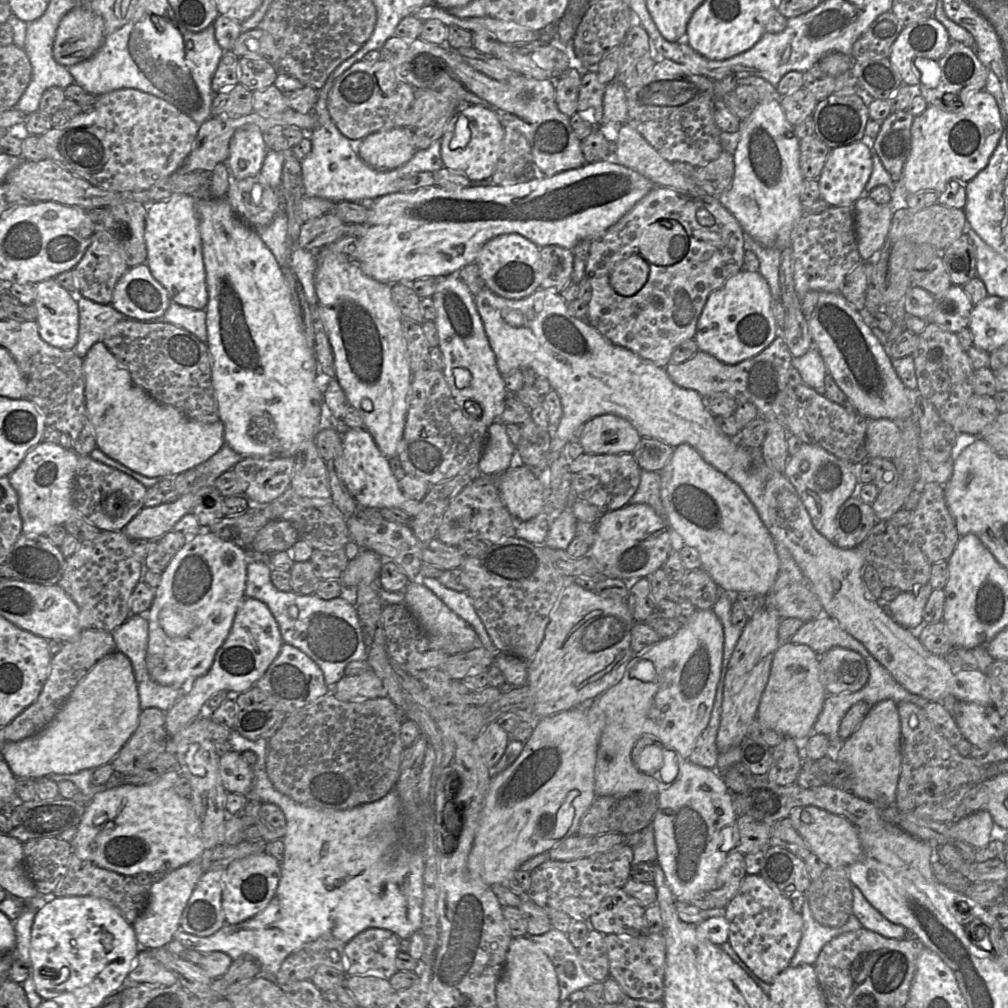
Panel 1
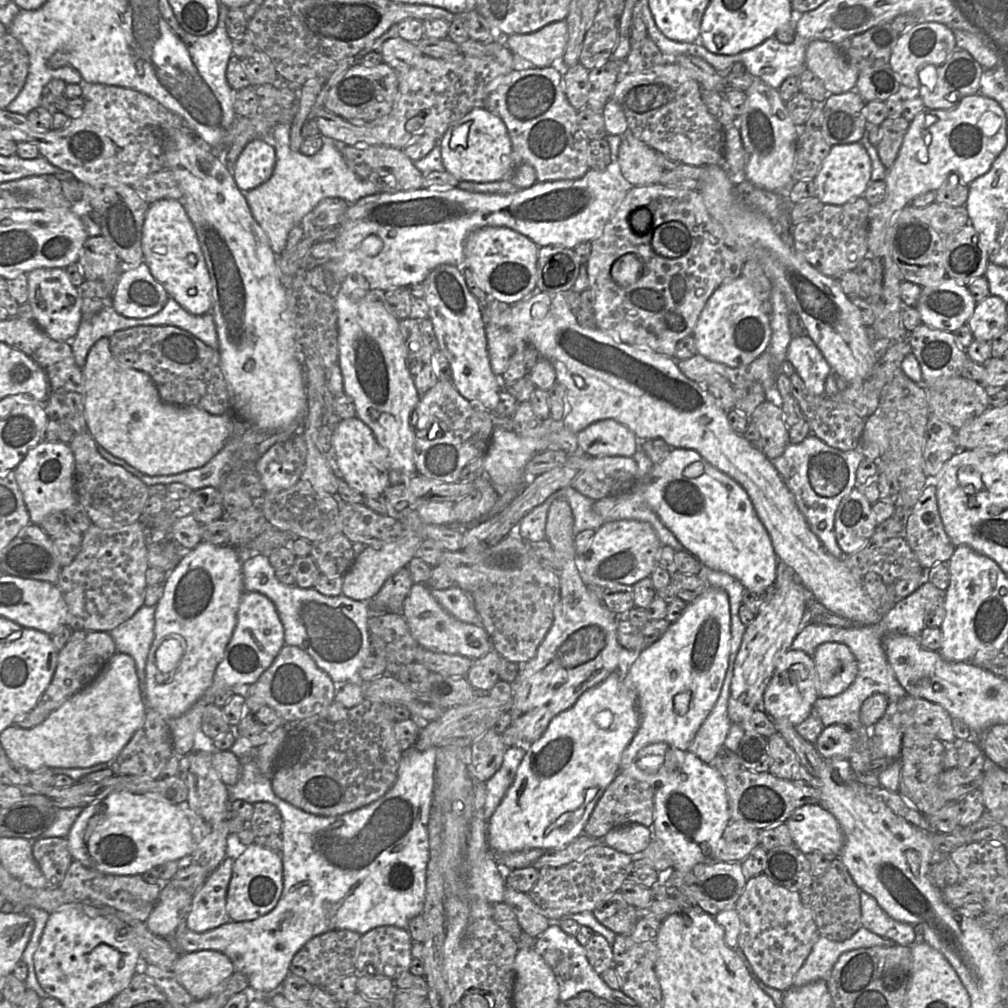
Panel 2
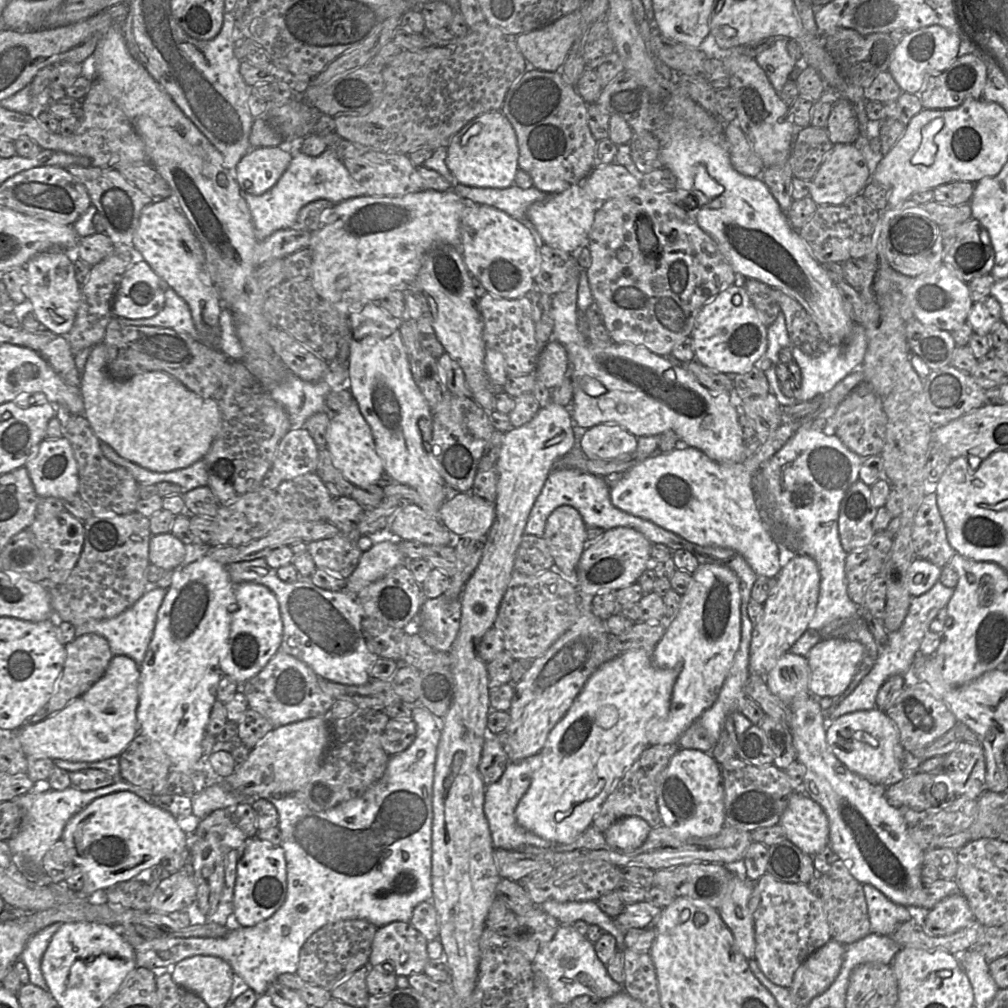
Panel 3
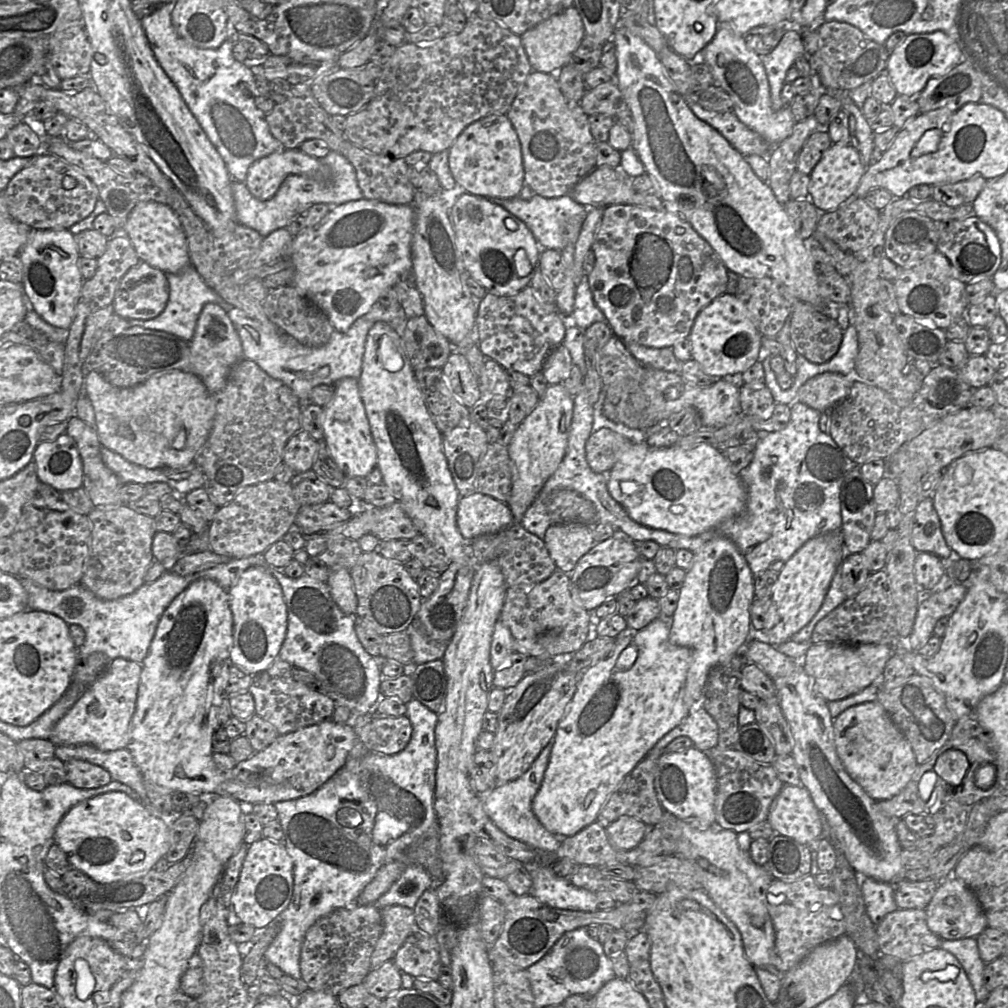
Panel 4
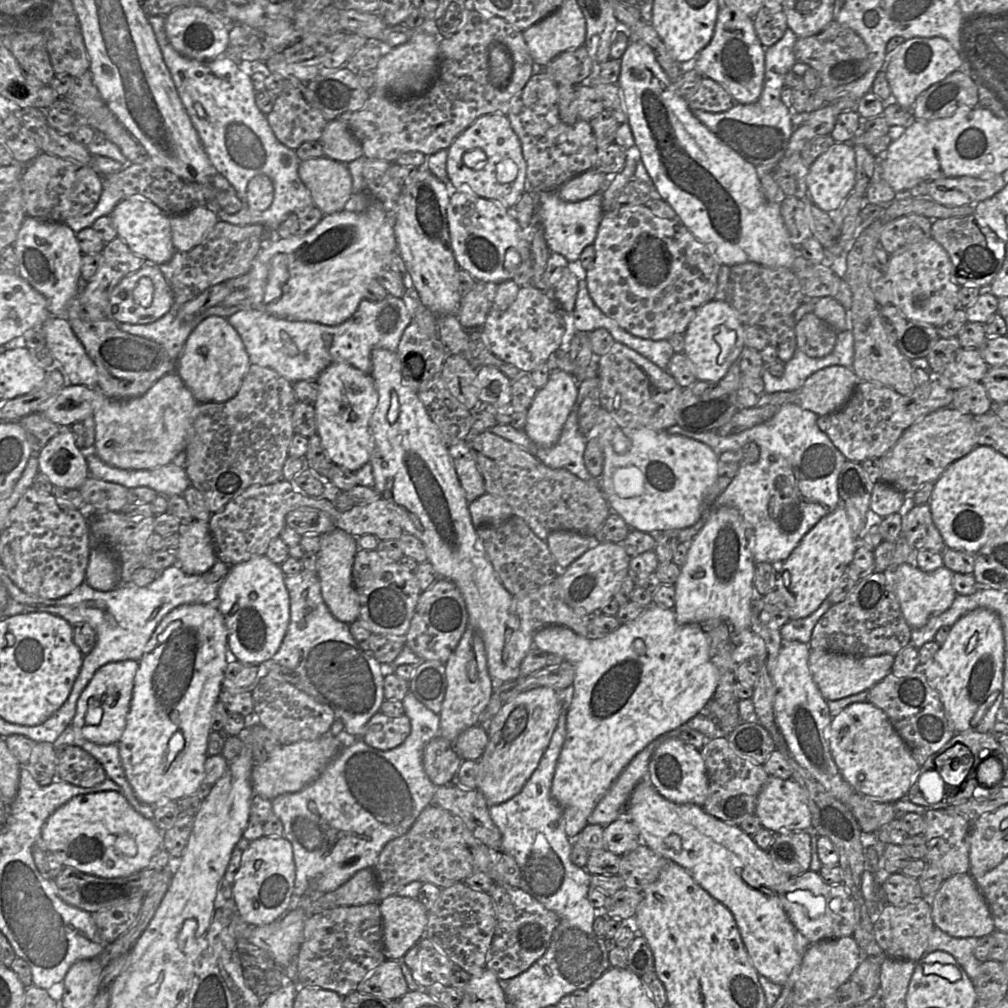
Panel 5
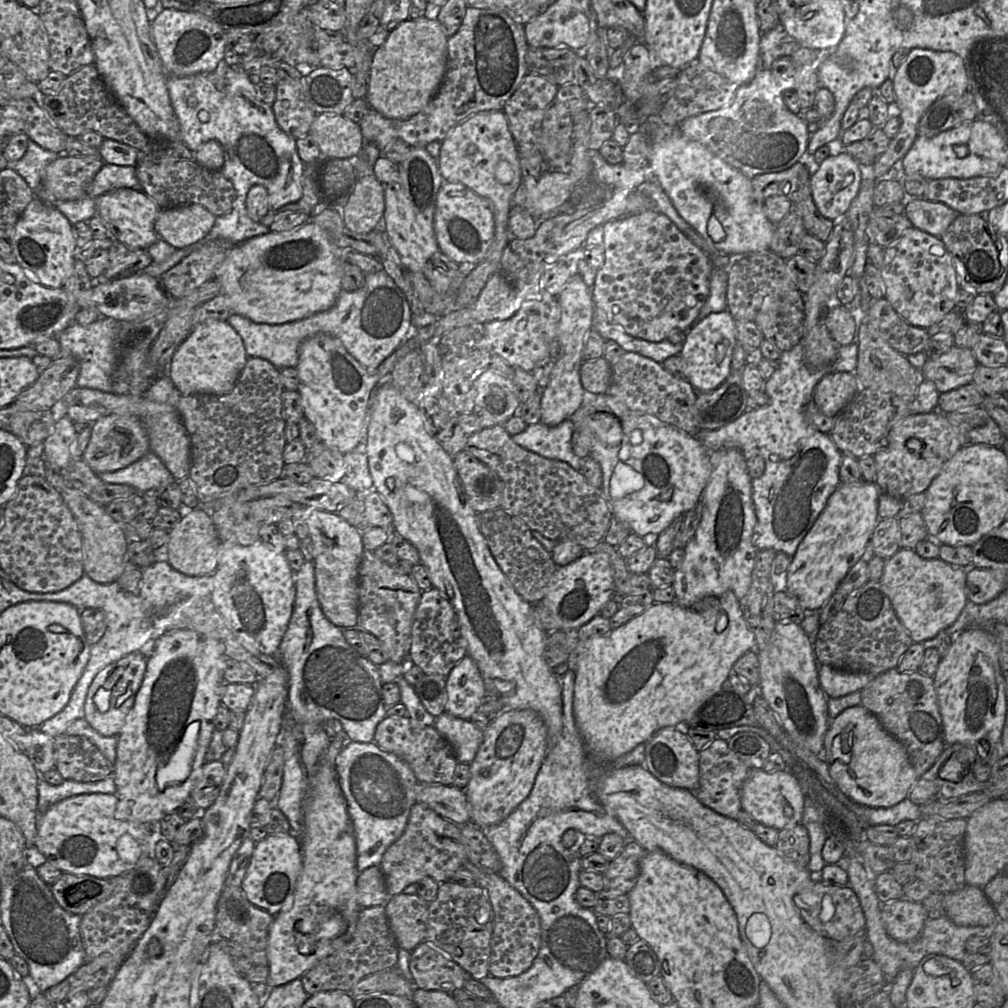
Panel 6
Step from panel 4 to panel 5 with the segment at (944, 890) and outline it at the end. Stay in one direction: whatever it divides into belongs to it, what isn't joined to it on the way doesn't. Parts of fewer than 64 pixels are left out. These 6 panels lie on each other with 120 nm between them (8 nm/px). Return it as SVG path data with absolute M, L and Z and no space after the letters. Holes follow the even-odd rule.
M969 872L945 879L929 900L935 927L950 936L979 938L996 930L989 905Z

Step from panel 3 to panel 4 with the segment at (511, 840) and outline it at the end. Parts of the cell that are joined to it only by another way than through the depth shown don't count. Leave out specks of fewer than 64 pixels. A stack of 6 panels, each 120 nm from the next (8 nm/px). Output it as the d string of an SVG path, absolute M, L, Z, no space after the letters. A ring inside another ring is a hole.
M554 737L541 751L531 767L516 780L505 784L496 784L483 796L484 809L493 823L506 835L534 847L538 852L555 853L561 841L566 837L549 832L538 820L532 810L532 801L536 796L547 769Z

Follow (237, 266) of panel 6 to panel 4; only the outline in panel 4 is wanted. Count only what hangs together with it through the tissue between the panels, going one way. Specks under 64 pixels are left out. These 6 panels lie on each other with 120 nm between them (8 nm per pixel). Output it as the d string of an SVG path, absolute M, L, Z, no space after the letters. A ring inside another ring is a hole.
M362 198L356 201L349 201L331 208L325 217L315 226L305 229L297 236L293 237L292 243L288 249L288 257L294 267L295 275L292 285L298 292L311 301L316 307L324 312L334 329L338 332L345 333L348 331L353 322L366 314L374 303L378 300L384 290L393 288L393 286L400 280L401 275L412 268L412 252L411 243L413 236L413 229L415 224L415 208L411 204L407 205L393 205L377 200L369 200Z

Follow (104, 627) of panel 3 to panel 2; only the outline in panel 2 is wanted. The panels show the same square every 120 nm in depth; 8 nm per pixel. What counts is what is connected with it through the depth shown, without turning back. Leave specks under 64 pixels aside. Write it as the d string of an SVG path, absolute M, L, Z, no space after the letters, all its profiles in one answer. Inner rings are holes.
M155 606L140 607L127 621L110 632L116 652L130 655L136 667L139 688L145 701L145 667L149 649L154 638Z

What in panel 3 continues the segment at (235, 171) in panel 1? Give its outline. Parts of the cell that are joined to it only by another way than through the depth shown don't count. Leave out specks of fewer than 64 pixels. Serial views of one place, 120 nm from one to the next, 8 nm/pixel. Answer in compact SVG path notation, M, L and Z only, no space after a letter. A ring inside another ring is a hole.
M279 146L251 148L236 168L241 190L251 195L265 193L280 179L291 158L291 154Z

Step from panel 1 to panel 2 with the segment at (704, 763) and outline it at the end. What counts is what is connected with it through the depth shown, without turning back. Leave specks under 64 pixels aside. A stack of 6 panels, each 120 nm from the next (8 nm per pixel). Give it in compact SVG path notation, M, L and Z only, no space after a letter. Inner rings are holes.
M734 665L728 667L719 698L689 747L689 751L706 764L711 764L724 746L732 724L728 716L728 700L733 674Z

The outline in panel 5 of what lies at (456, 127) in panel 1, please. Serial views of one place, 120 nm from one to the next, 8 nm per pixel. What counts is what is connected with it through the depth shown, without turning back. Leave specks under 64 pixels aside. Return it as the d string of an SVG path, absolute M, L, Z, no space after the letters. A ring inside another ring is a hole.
M494 112L478 117L447 150L447 174L457 191L500 201L511 210L527 190L527 165L521 141L507 115Z

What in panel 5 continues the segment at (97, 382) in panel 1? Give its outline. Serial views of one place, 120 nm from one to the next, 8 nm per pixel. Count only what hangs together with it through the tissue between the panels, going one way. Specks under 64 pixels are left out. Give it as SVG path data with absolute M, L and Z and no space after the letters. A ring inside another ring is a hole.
M176 372L157 380L143 395L115 400L98 391L94 399L95 454L121 469L154 469L186 452L193 413L198 402Z

